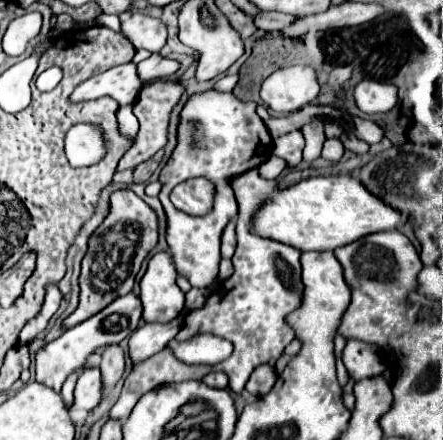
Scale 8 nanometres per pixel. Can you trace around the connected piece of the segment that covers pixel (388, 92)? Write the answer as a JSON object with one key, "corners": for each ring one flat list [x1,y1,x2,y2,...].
{"corners":[[364,79,354,89,358,107,364,113,384,113,396,105,398,89,389,82]]}

